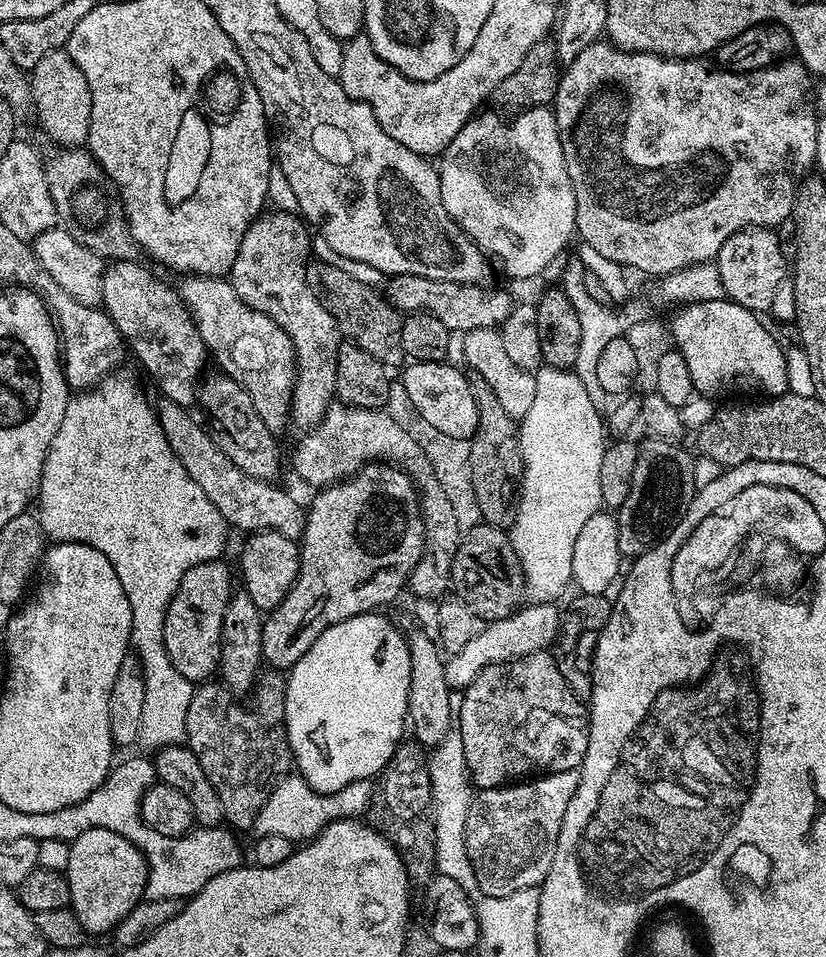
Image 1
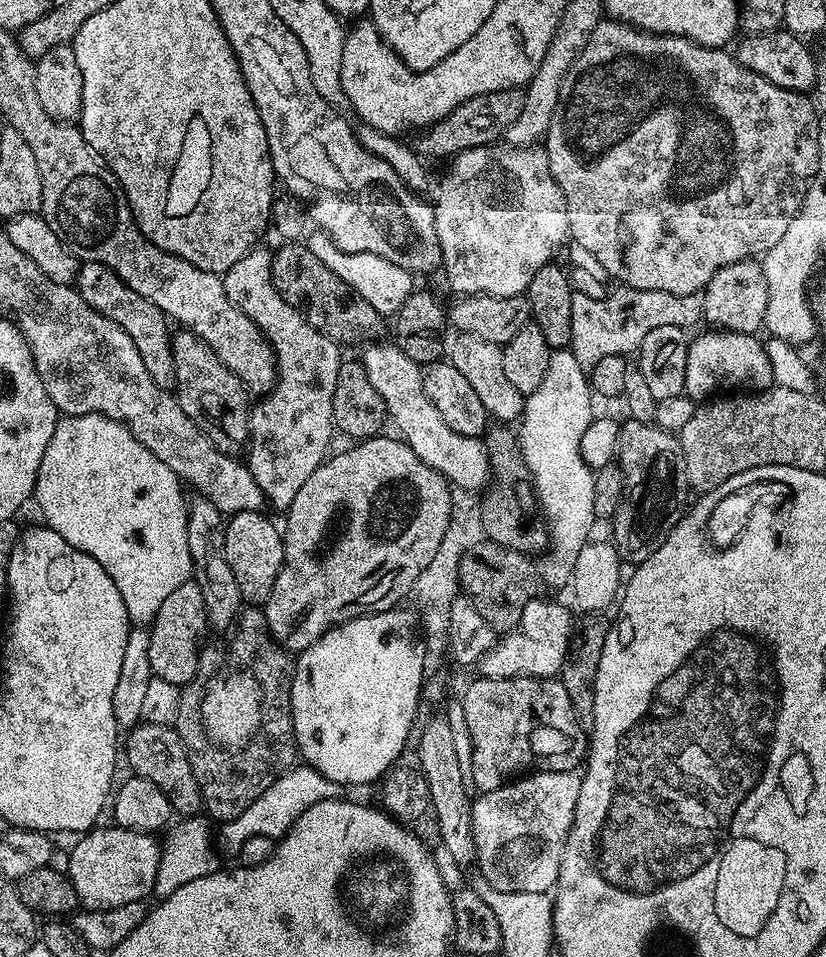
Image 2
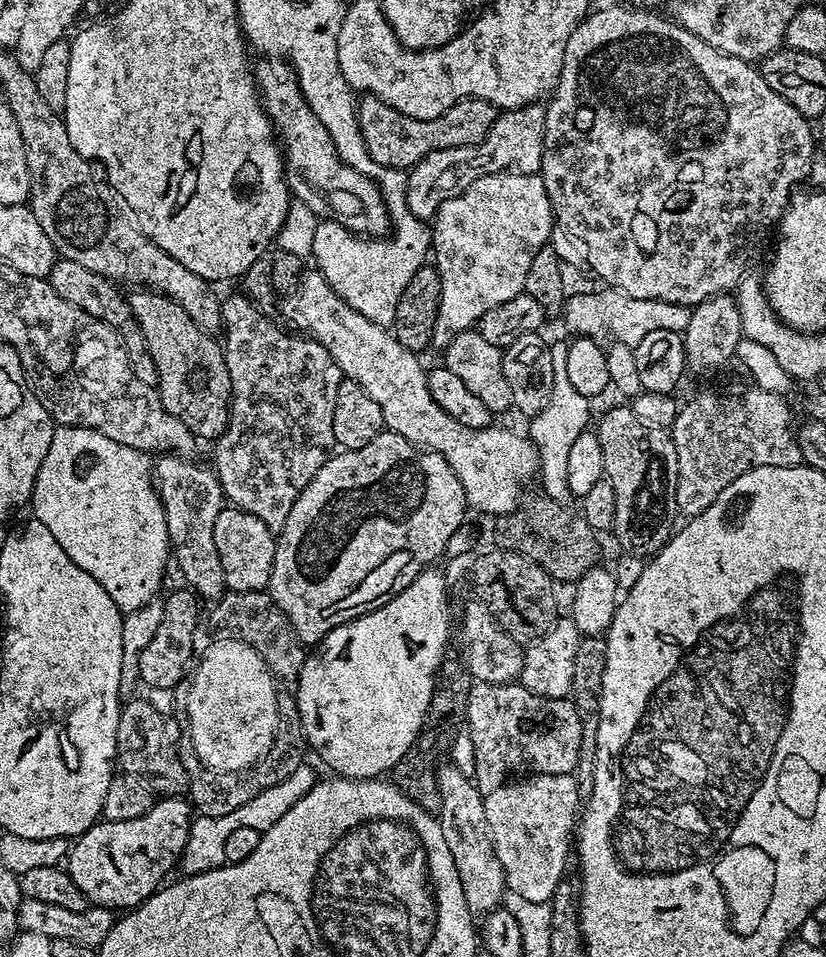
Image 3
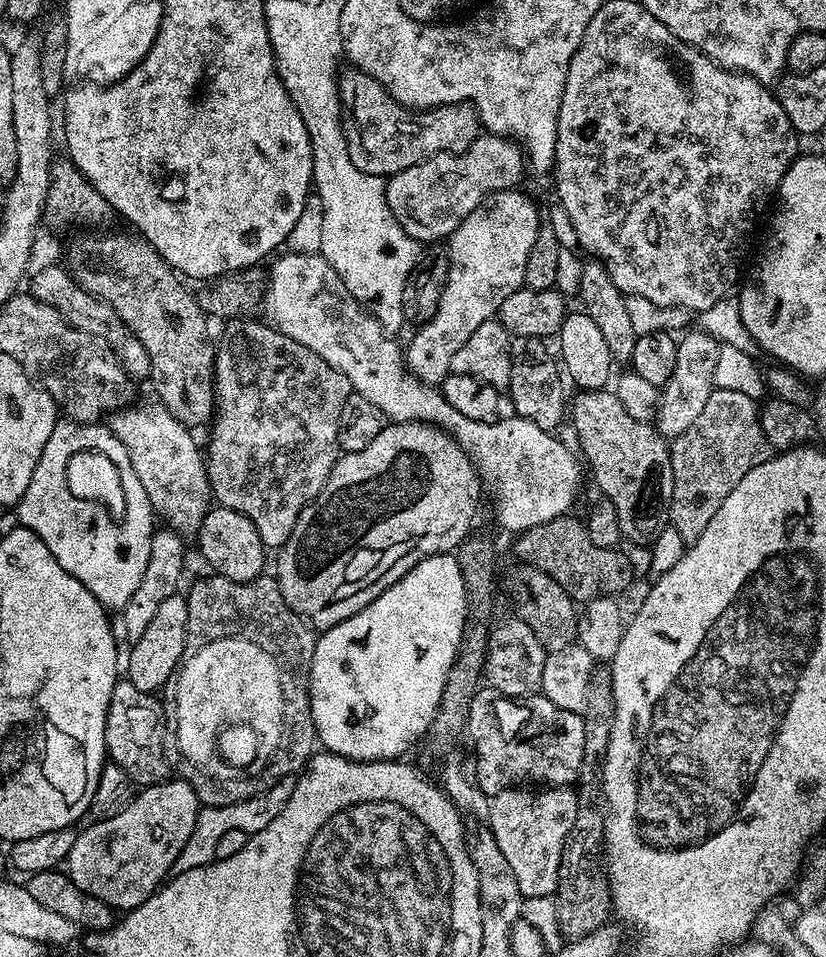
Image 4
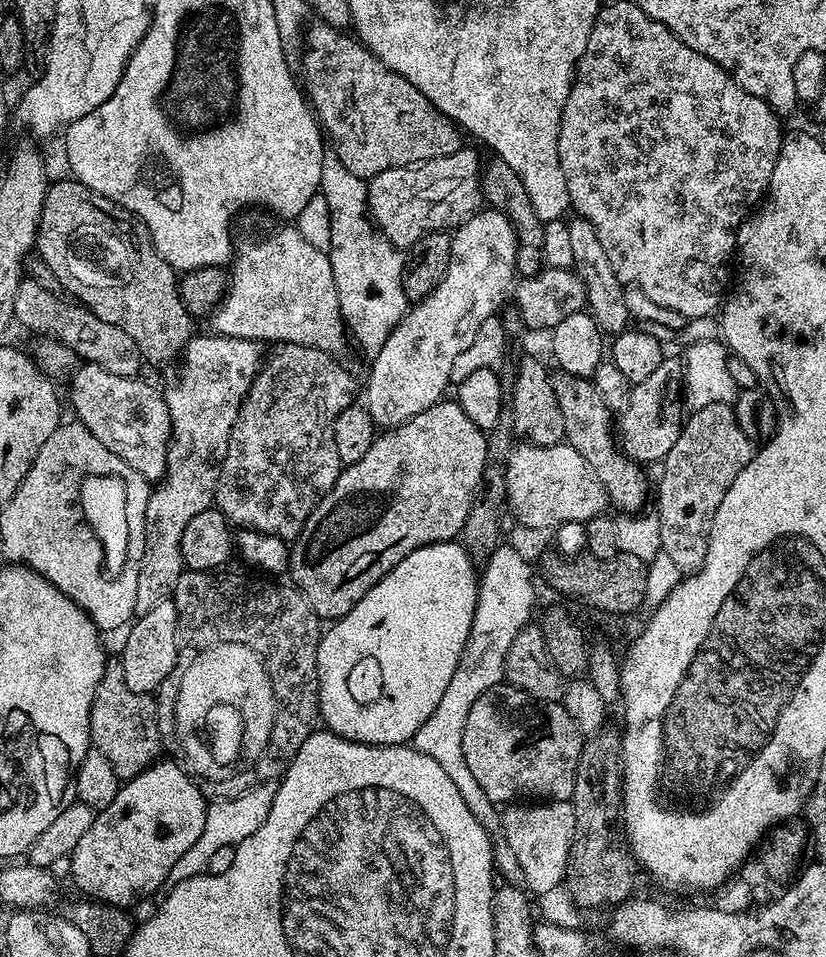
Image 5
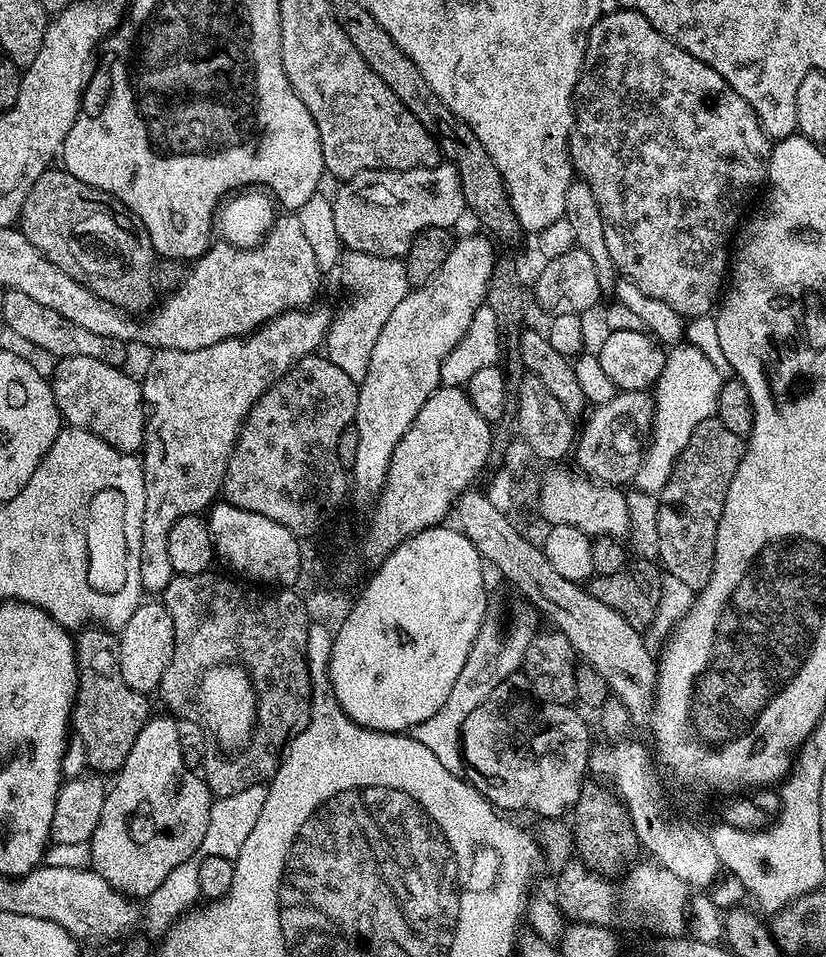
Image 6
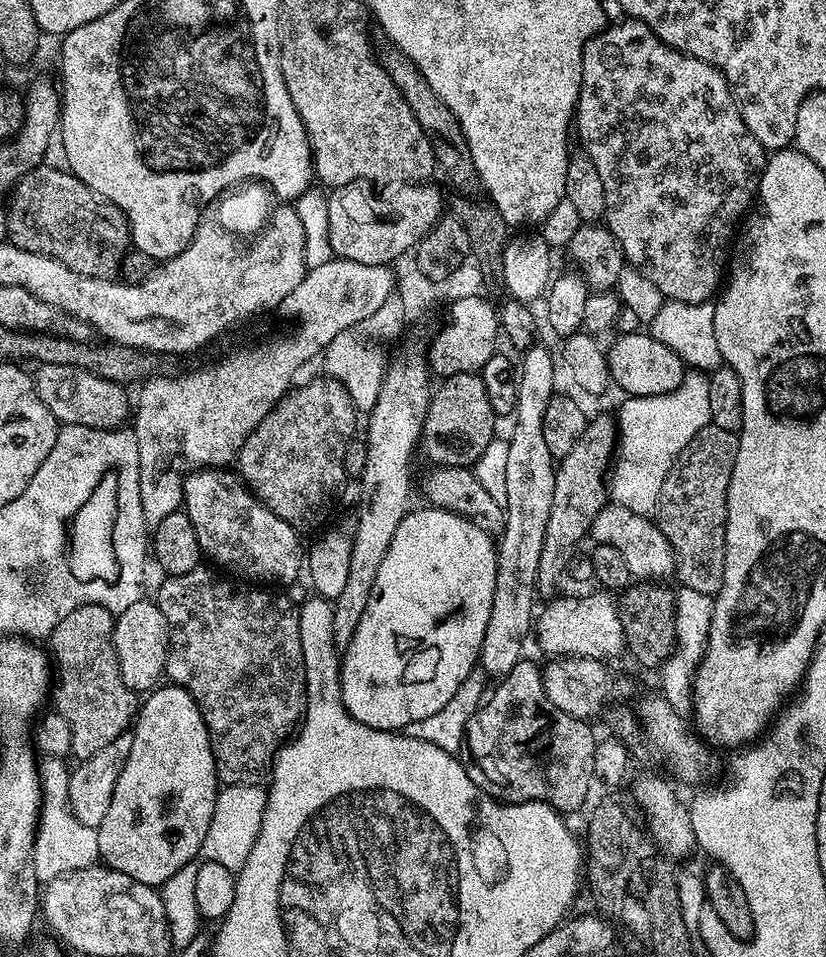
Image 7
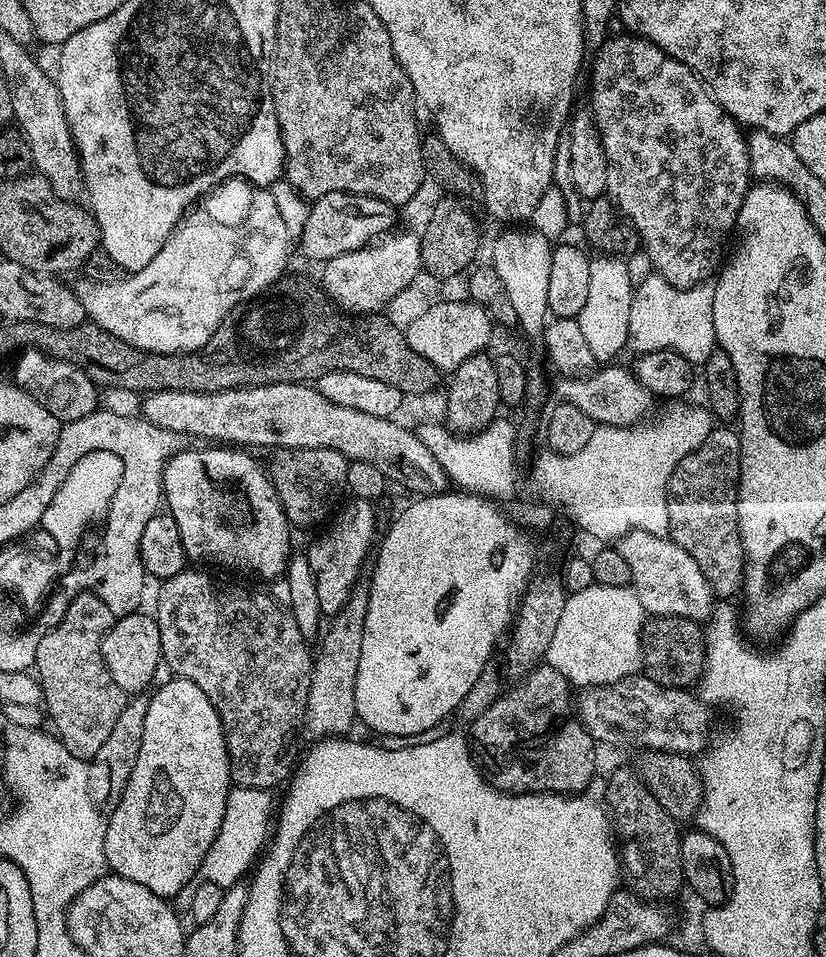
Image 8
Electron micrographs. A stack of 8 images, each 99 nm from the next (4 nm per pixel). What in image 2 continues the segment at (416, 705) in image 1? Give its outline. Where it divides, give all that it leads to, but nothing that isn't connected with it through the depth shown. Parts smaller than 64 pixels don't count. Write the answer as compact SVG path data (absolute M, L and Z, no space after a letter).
M436 716L420 732L420 745L415 759L424 772L430 786L430 798L438 814L440 827L439 843L444 844L448 856L456 864L471 865L476 859L476 846L472 837L472 801L469 785L466 783L466 768L460 765L460 748L456 745L456 732L444 716Z

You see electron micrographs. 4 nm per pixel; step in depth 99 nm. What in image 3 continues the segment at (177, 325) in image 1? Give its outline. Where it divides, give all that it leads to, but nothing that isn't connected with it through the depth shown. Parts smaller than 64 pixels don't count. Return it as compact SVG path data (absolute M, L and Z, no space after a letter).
M63 258L57 259L52 273L46 279L56 293L66 298L66 302L74 302L74 306L86 310L86 314L106 322L115 332L120 333L124 338L124 345L128 348L130 366L134 374L141 382L146 382L146 386L156 388L158 370L154 366L154 358L150 358L150 354L145 351L143 335L139 325L132 318L132 308L128 305L125 293L120 293L116 289L119 287L113 281L94 270L86 270L86 266L81 266L78 262L70 262Z

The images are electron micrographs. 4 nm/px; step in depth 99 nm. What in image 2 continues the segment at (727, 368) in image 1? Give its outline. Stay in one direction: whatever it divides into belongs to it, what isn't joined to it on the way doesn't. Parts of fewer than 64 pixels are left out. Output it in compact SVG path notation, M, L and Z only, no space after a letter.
M712 330L704 331L708 332L702 333L696 341L693 339L688 346L684 391L690 399L704 402L717 394L728 394L733 390L743 389L745 393L755 394L773 387L770 358L764 344L756 341L755 335L747 332L717 334Z

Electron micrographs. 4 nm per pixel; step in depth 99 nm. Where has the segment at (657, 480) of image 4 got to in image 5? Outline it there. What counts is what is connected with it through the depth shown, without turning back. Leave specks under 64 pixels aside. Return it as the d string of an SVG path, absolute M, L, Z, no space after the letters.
M559 370L551 373L552 385L554 386L554 398L558 398L558 410L562 410L562 426L564 427L564 440L570 446L574 446L574 450L578 450L578 454L582 454L582 458L586 458L586 462L590 462L590 466L594 470L594 474L598 478L598 482L602 482L604 493L608 495L611 507L614 509L621 508L621 513L636 514L645 507L644 503L649 503L650 492L648 496L648 476L643 467L631 460L629 456L624 455L623 451L618 447L617 437L614 435L614 412L606 406L606 402L602 402L602 398L596 390L596 385L591 379L575 376L569 372Z

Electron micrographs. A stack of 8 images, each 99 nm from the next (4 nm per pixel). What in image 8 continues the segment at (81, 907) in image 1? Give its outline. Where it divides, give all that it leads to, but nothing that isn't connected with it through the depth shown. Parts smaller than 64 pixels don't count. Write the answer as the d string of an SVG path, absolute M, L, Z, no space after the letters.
M168 678L158 688L148 696L146 727L142 729L142 746L138 746L138 762L134 762L134 770L130 770L130 782L126 782L118 806L107 817L106 858L107 867L115 875L138 882L138 886L149 888L158 896L173 898L196 880L202 858L206 858L206 850L210 850L222 826L227 794L233 783L222 722L218 712L210 706L210 698L206 698L194 682L179 678Z

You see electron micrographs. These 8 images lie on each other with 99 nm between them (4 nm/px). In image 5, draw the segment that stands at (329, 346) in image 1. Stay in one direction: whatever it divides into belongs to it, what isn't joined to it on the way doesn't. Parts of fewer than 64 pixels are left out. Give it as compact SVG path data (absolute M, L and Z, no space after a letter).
M281 344L275 350L277 352L269 360L267 357L261 363L259 372L252 379L252 385L246 394L246 398L240 403L240 413L232 427L230 442L224 455L224 461L220 464L220 477L216 483L216 499L214 504L217 511L223 513L229 523L234 526L247 528L253 532L268 533L285 542L291 542L301 532L306 518L316 508L322 497L332 489L334 482L340 476L342 465L338 458L338 446L334 446L334 442L332 441L332 424L338 418L338 414L342 414L342 410L346 410L346 406L350 406L357 399L358 388L356 392L355 378L336 361L339 359L333 353L323 352L317 348L302 346L301 344Z

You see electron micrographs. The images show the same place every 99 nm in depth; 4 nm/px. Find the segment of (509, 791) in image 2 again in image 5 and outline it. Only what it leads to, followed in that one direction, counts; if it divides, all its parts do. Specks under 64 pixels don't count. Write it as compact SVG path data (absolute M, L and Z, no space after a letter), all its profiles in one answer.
M566 800L520 802L503 809L502 835L522 866L529 893L539 894L546 890L554 890L554 886L565 883L575 825L574 810Z

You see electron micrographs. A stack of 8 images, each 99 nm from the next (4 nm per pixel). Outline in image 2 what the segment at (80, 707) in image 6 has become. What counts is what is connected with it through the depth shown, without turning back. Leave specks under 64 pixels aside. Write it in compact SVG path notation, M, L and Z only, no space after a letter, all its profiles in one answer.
M145 724L136 725L127 733L128 741L123 741L122 756L128 759L128 764L133 773L142 778L148 778L160 790L165 792L169 799L173 813L184 816L192 816L203 809L204 799L198 786L198 778L194 778L192 769L192 756L187 745L175 727L167 724Z

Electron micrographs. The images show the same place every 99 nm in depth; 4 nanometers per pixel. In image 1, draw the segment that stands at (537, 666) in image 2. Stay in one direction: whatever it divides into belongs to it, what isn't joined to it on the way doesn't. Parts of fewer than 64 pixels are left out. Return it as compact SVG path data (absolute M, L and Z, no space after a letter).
M532 604L529 608L521 607L511 616L485 623L484 629L466 646L462 646L462 650L451 653L445 659L448 687L453 690L469 688L474 678L478 678L478 674L486 666L509 664L511 660L551 649L560 635L561 615L561 609L556 609L552 604Z

